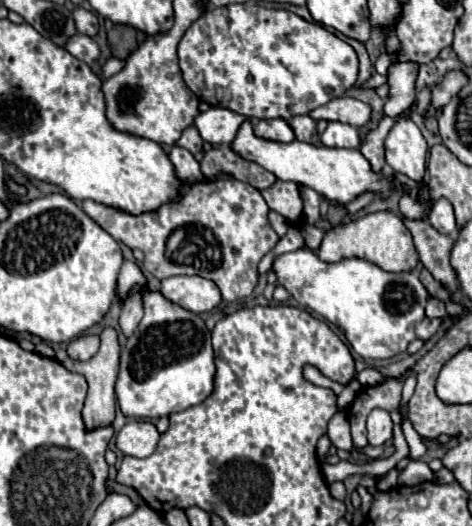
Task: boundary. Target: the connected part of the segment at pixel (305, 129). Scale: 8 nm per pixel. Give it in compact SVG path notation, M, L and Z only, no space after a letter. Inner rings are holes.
M298 115L288 119L288 125L292 127L294 135L298 141L306 141L306 143L314 143L320 145L318 141L318 133L316 133L316 121L310 115Z

